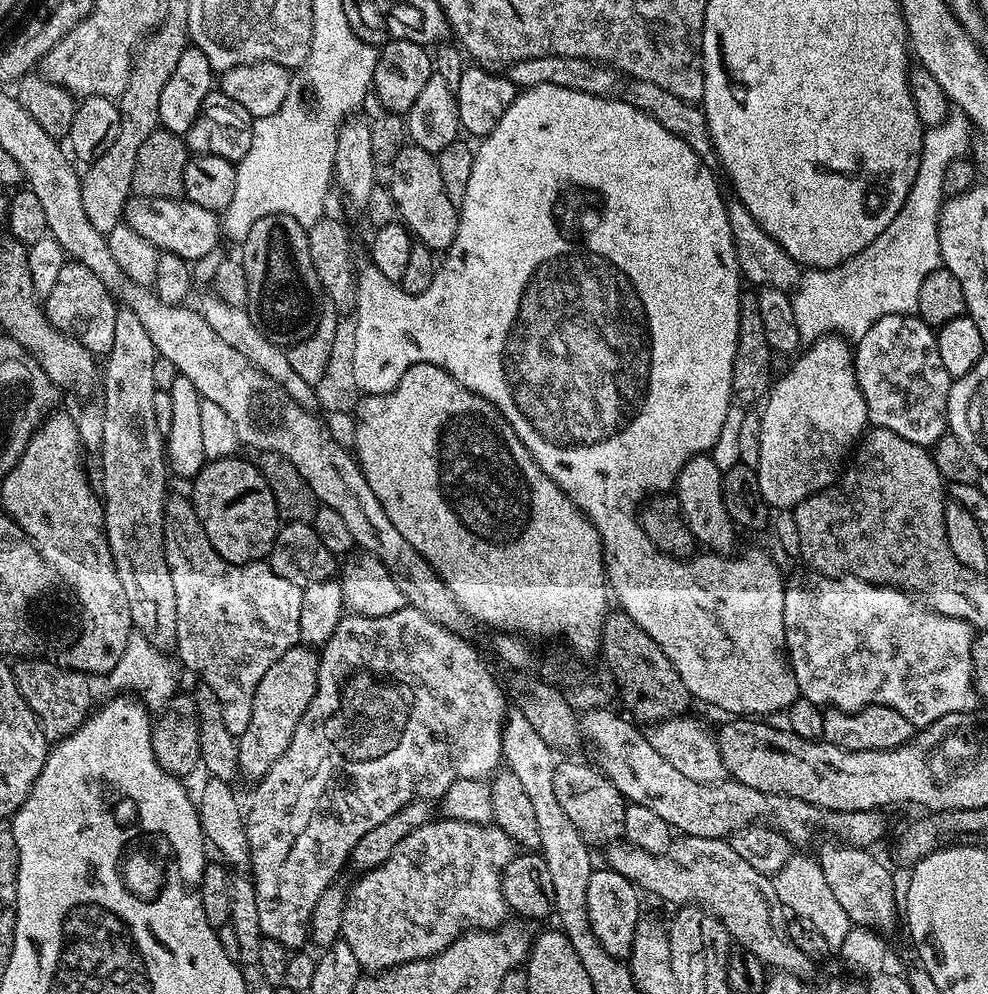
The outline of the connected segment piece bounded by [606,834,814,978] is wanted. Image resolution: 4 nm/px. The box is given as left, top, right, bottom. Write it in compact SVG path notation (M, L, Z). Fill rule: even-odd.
M680 834L663 852L651 852L645 848L636 848L627 842L613 842L607 845L606 852L608 852L607 867L622 874L622 878L626 878L631 884L636 885L637 889L643 890L645 893L647 893L646 891L653 892L654 895L669 900L672 906L696 905L707 908L713 916L723 922L729 937L739 947L754 953L760 959L761 964L769 969L789 972L794 976L804 978L809 975L807 972L814 968L812 959L806 954L802 954L802 950L798 950L798 946L794 946L794 942L790 942L789 917L786 915L785 907L775 896L775 888L771 879L765 873L754 870L754 866L749 866L739 854L734 854L732 845L727 839L715 840L714 838L698 838Z

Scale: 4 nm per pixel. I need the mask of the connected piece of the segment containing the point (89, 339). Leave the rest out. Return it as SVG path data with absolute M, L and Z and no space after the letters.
M75 262L65 263L58 274L58 282L54 282L54 290L43 301L44 312L50 322L67 336L73 336L86 350L90 350L97 358L107 357L110 346L114 346L114 318L117 305L112 304L113 293L101 280L94 278L86 266Z

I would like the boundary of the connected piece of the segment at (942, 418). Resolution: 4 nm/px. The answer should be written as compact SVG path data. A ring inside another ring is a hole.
M890 314L878 318L870 330L866 330L864 337L855 341L854 363L856 381L862 390L862 398L866 400L868 419L875 427L890 430L906 438L906 442L925 446L934 445L940 436L949 431L948 395L953 377L949 376L946 366L942 366L933 325L925 324L916 314Z

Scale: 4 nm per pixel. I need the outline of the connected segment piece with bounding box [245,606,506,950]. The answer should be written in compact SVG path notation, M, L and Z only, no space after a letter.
M405 606L394 614L381 616L345 614L338 622L332 637L322 645L314 698L310 706L306 706L294 730L294 738L290 738L290 746L286 746L286 754L282 754L282 758L278 758L278 762L274 762L274 766L270 766L268 773L255 785L256 793L252 796L252 805L246 808L245 832L249 840L250 879L258 898L258 926L263 936L274 938L274 942L282 942L282 946L289 950L303 949L303 944L307 945L310 940L311 915L318 898L337 879L336 874L340 867L349 863L354 846L364 834L369 833L380 822L386 821L386 818L390 818L402 806L417 799L418 793L424 798L443 797L446 789L455 780L481 780L497 767L496 763L501 763L500 734L502 721L506 716L504 692L500 689L499 682L492 677L491 670L484 665L483 658L466 643L468 642L457 633L443 628L426 614Z

